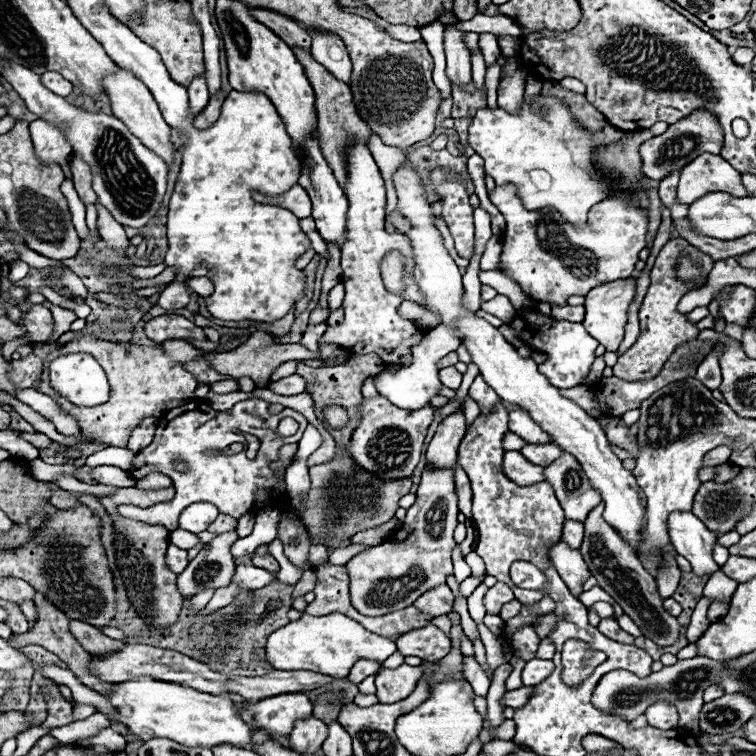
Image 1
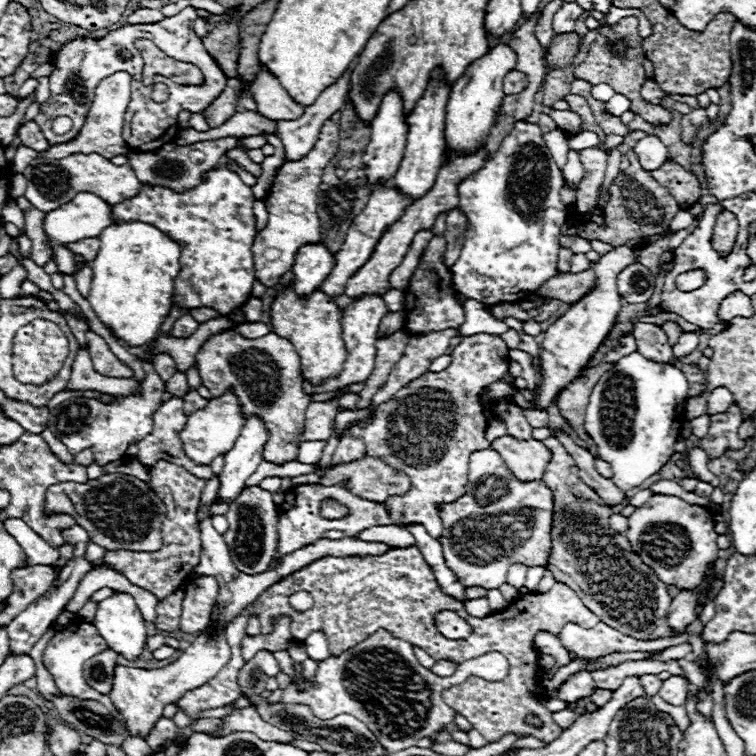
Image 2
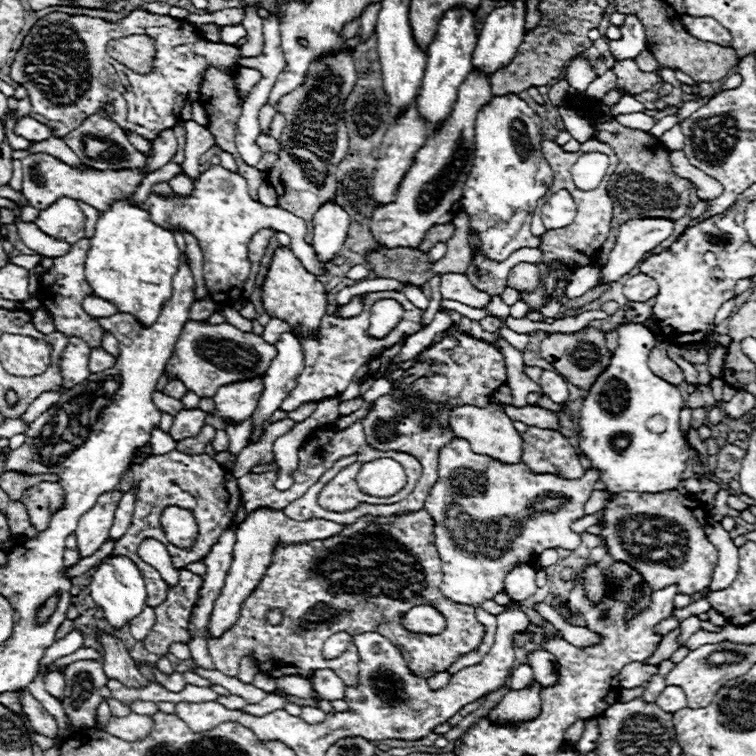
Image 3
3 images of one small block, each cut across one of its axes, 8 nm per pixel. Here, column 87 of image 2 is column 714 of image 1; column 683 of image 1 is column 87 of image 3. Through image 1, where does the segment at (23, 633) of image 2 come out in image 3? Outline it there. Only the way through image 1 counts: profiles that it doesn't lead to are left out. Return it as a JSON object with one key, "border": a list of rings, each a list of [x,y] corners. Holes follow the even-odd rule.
{"border":[[[104,492],[100,494],[98,502],[94,504],[92,510],[88,510],[84,516],[78,520],[76,528],[76,538],[78,538],[78,550],[84,556],[94,554],[110,536],[110,526],[118,508],[118,502],[122,498],[122,492]]]}

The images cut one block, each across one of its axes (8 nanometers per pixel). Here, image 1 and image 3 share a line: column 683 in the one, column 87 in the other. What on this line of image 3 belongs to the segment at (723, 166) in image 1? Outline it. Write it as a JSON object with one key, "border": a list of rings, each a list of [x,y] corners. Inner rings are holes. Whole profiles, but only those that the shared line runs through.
{"border":[[[30,154],[22,160],[22,168],[24,168],[22,194],[28,200],[28,204],[34,206],[36,210],[44,210],[60,198],[74,198],[104,212],[110,208],[114,200],[130,198],[138,188],[140,180],[144,178],[144,174],[140,174],[138,170],[128,170],[128,172],[96,172],[90,168],[76,170],[50,154]]]}

